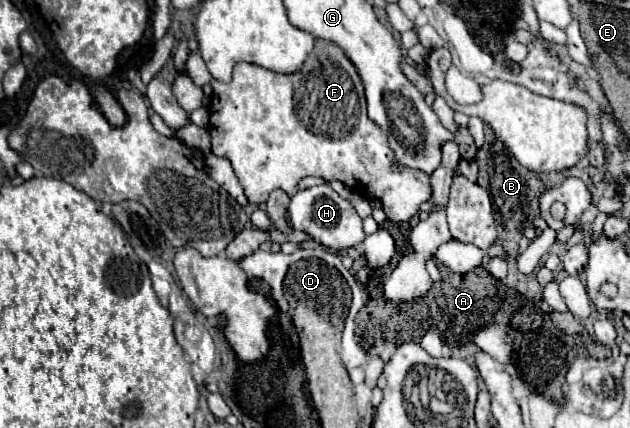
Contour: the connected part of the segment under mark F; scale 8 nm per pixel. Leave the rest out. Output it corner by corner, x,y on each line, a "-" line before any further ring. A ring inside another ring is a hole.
318,39
306,63
302,65
302,69
296,73
288,73
288,75
274,73
260,65
242,61
242,63
236,63
236,75
232,77
232,81
222,83
210,77
206,65
202,65
200,53
194,53
188,57
186,71
196,85
202,87
208,83
214,89
212,99
210,99
212,113
210,113
210,125
208,125
210,137
212,137
212,153
216,157
226,157
232,163
234,173
252,205
266,203
268,195
274,189
282,189
288,193
288,197
294,197
298,181
306,175
318,175
326,181
336,179
336,181
342,181
350,189
362,191
364,197
368,199
380,199
384,205
386,217
396,223
410,221
418,213
420,205
430,199
432,187
424,171
412,169
408,165
394,169
396,159
394,159
394,151
388,145
384,129
380,129
370,117
366,119
366,95
364,95
362,79
354,63
332,41
-
352,111
362,111
356,127
352,125

